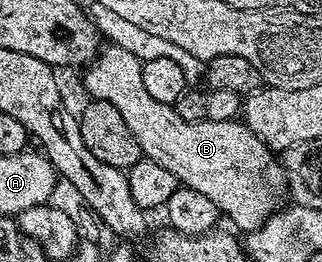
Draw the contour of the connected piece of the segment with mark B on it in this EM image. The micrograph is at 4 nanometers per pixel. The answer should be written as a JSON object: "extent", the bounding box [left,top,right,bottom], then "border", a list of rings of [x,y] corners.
{"extent":[83,47,286,233],"border":[[[107,47],[83,72],[84,87],[92,94],[89,96],[114,105],[122,113],[126,129],[134,133],[141,152],[162,165],[162,169],[170,169],[183,186],[210,197],[221,216],[233,223],[233,228],[241,227],[244,233],[258,230],[277,212],[282,203],[280,198],[286,195],[284,169],[277,156],[276,159],[272,156],[273,148],[263,143],[243,121],[214,121],[207,117],[193,121],[180,116],[173,104],[154,101],[146,93],[146,85],[142,85],[141,60],[124,47]]]}

